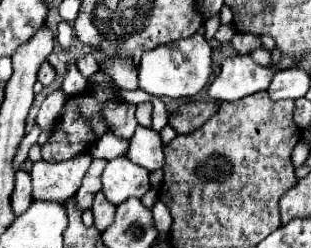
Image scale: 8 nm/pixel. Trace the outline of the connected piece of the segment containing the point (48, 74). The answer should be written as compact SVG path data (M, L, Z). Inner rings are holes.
M43 61L43 63L41 63L37 79L43 83L43 87L47 87L47 85L53 83L53 79L55 79L55 69L49 65L49 61Z

